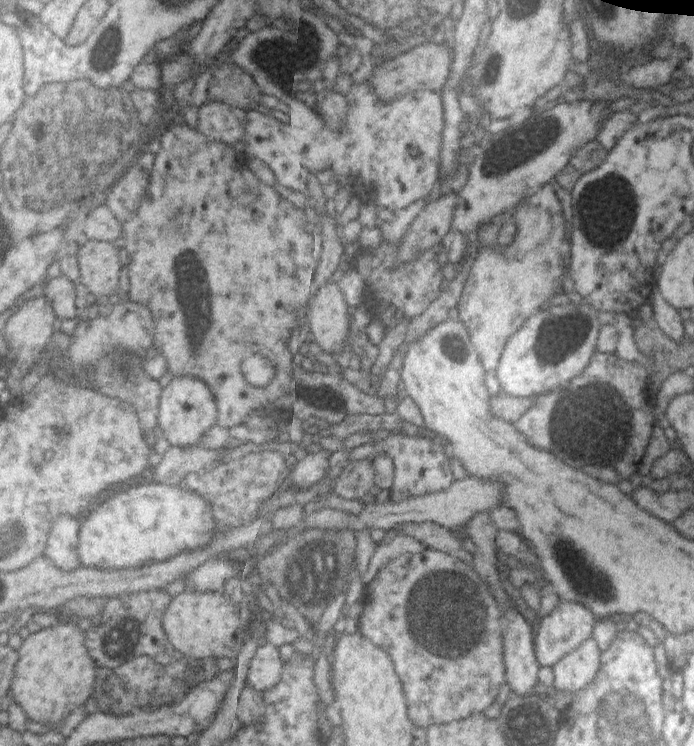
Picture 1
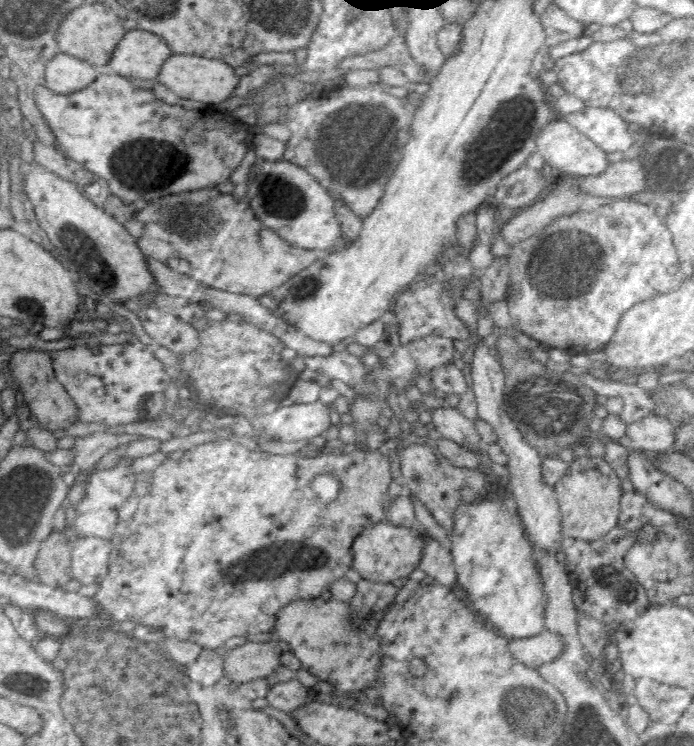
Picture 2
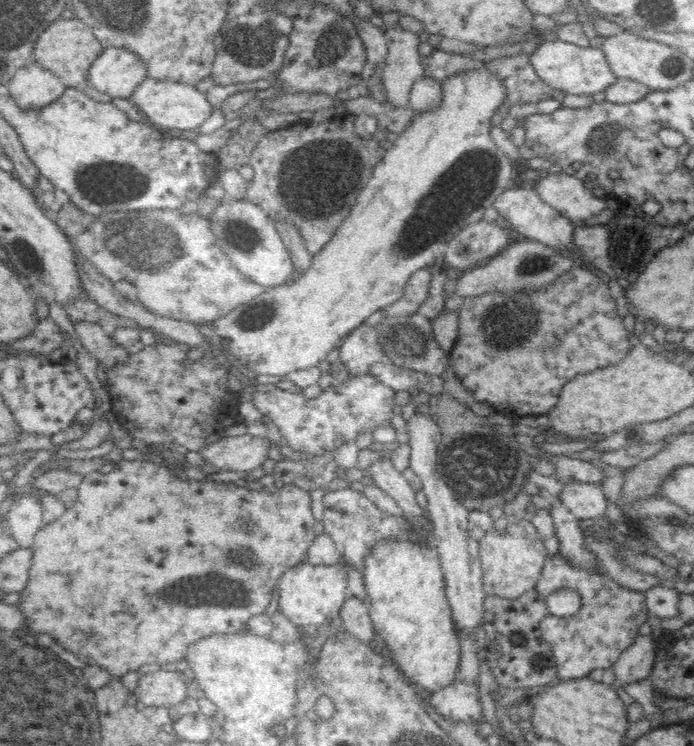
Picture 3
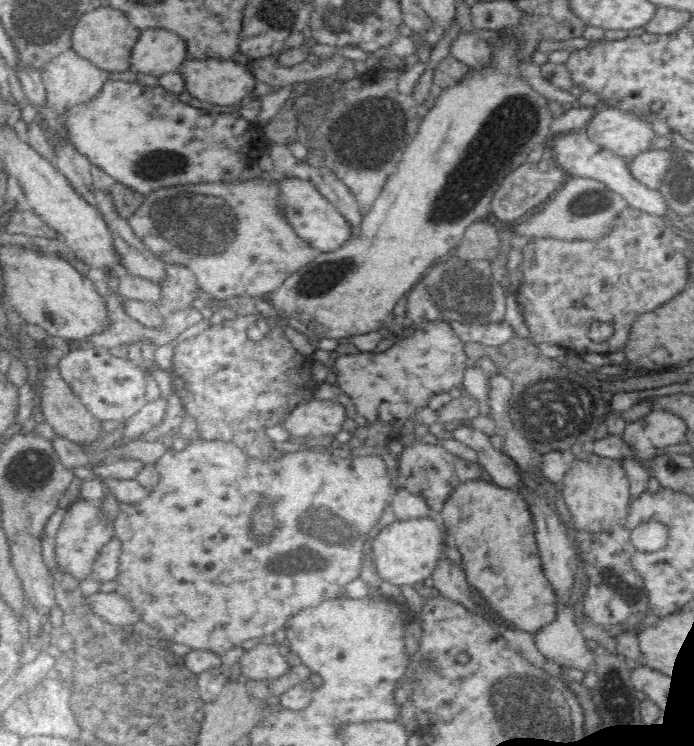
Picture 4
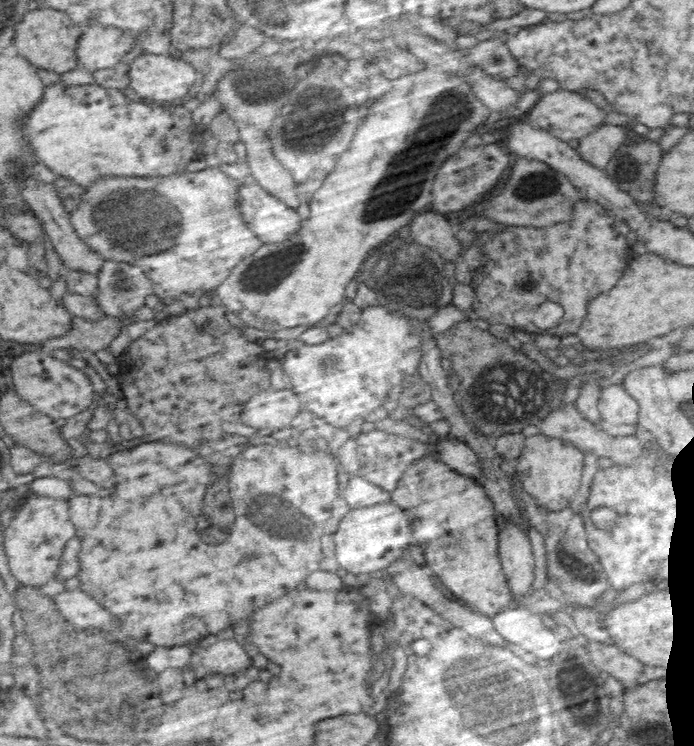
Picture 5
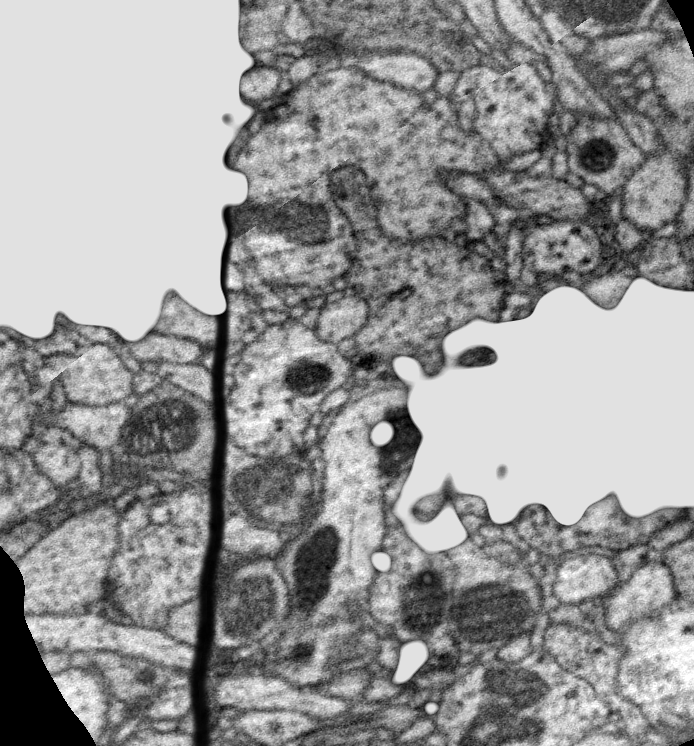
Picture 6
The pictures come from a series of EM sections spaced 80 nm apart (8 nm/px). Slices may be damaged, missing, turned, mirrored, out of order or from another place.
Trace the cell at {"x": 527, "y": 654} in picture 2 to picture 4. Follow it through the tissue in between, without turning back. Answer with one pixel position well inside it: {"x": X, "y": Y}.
{"x": 562, "y": 642}

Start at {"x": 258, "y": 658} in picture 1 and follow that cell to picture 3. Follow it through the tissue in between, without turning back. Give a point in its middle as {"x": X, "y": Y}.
{"x": 588, "y": 500}

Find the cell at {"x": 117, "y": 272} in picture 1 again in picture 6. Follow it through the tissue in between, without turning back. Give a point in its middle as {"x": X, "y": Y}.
{"x": 256, "y": 83}

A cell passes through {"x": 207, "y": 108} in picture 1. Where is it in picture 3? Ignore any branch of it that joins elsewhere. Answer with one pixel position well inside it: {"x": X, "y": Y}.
{"x": 12, "y": 575}

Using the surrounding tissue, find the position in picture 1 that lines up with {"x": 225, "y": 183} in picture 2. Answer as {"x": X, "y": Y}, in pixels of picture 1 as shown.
{"x": 576, "y": 292}

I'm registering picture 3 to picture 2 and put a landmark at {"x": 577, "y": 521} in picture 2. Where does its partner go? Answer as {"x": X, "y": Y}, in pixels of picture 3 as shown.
{"x": 494, "y": 581}

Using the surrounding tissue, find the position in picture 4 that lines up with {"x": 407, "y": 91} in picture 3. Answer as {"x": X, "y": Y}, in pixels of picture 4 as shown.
{"x": 440, "y": 42}

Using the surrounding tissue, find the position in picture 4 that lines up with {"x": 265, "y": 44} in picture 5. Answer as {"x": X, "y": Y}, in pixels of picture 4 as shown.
{"x": 329, "y": 52}

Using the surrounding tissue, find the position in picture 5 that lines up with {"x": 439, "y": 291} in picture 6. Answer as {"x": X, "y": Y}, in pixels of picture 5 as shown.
{"x": 178, "y": 395}

